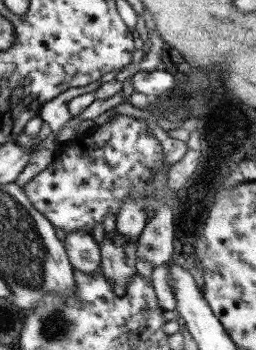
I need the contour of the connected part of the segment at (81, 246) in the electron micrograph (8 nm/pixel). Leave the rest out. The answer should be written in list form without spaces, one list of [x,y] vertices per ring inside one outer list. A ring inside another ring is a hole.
[[[66,234],[64,250],[73,270],[83,274],[95,274],[100,269],[100,248],[90,234]]]

